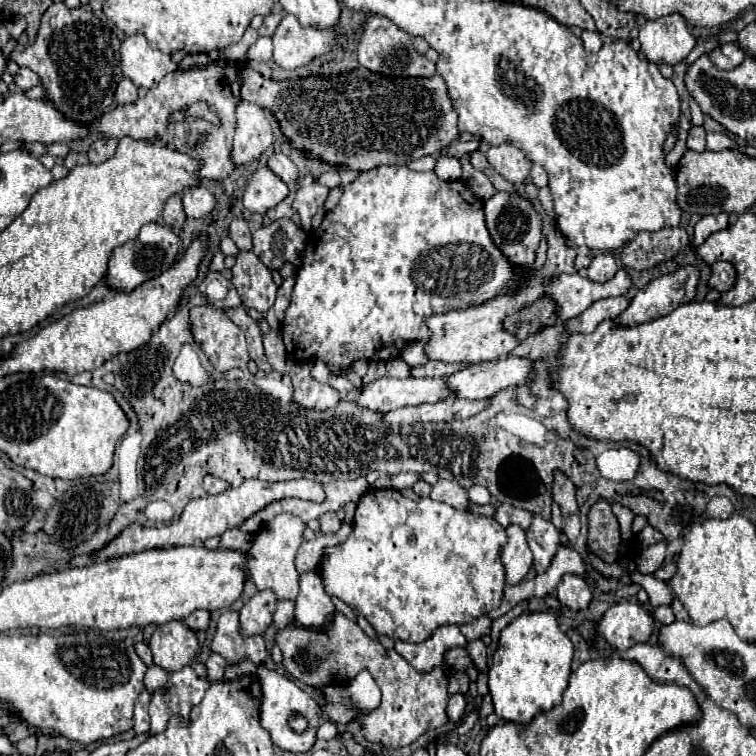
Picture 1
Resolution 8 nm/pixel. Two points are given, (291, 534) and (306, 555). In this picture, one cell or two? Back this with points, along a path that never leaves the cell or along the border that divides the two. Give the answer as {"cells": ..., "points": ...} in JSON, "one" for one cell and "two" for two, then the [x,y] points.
{"cells":"two","points":[[300,570],[296,568],[294,560],[299,547],[302,545],[302,542],[304,541]]}

